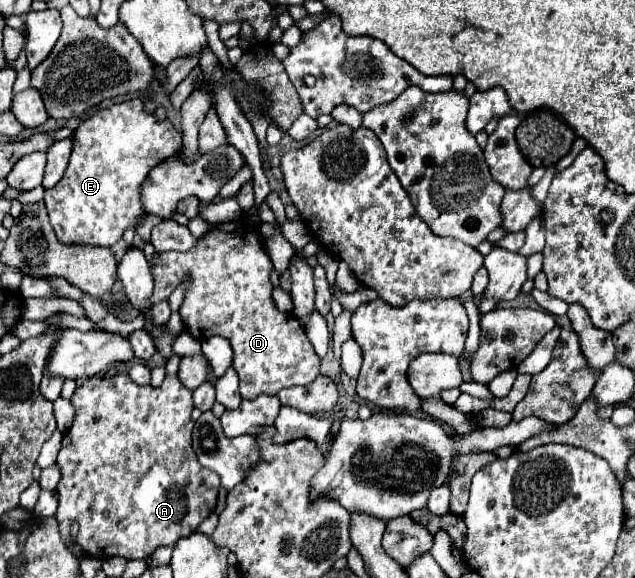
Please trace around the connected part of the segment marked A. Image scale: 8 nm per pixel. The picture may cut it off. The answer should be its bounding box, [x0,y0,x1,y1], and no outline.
[56,356,220,558]

